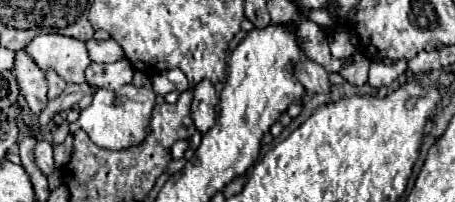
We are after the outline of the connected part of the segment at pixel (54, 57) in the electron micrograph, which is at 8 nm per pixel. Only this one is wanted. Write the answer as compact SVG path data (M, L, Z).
M39 34L25 46L25 52L41 70L55 70L69 84L85 82L83 72L91 64L85 42L61 34Z

